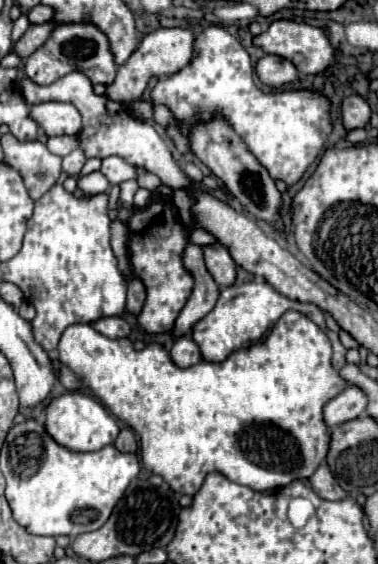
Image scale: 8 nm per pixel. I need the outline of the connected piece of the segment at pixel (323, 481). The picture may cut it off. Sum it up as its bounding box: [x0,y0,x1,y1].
[311,463,347,501]

